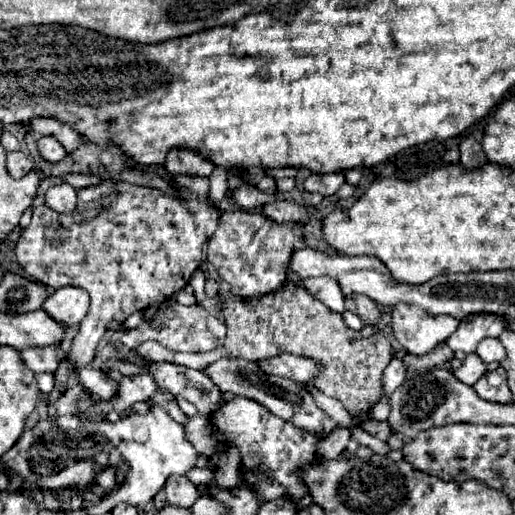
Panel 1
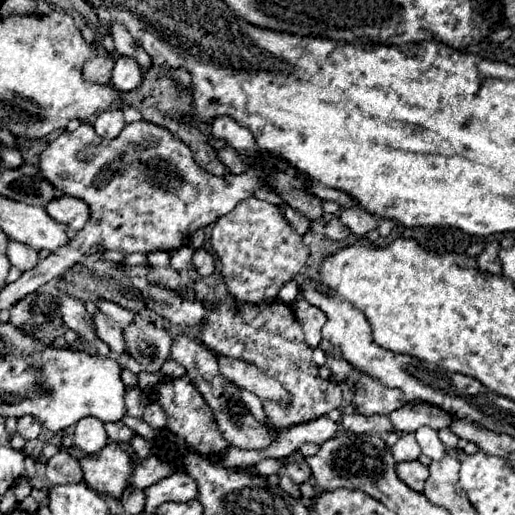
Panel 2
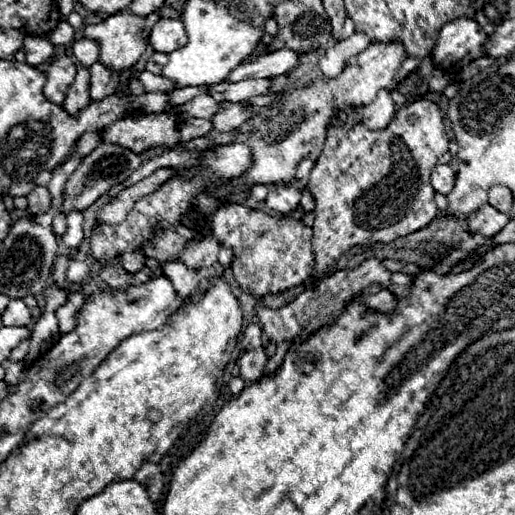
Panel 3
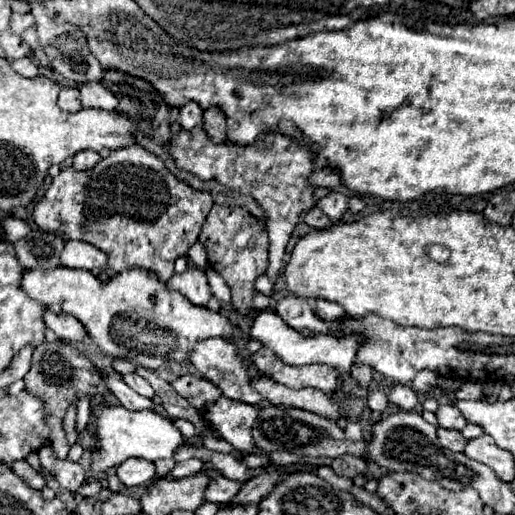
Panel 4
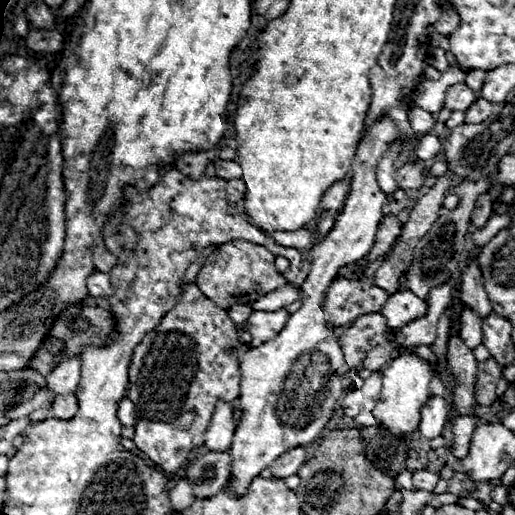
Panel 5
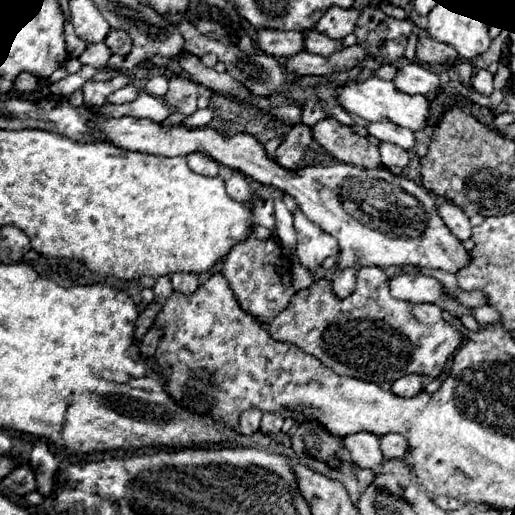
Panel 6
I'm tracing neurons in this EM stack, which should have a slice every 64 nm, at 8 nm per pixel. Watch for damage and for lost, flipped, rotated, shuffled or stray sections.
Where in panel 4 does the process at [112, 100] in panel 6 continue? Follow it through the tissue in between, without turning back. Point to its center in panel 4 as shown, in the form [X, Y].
[423, 384]

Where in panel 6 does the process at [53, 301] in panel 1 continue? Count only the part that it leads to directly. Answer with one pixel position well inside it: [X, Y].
[413, 286]

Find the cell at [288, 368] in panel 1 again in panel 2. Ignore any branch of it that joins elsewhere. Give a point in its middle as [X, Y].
[241, 375]

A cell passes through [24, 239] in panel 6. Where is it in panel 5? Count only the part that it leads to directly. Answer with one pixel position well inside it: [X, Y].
[270, 1]

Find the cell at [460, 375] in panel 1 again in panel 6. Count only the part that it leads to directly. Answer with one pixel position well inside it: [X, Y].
[96, 55]

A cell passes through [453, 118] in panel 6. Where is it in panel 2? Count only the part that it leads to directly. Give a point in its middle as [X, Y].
[37, 317]

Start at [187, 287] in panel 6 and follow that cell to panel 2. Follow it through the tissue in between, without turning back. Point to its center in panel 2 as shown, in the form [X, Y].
[335, 230]

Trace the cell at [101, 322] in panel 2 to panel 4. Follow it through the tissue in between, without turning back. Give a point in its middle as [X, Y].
[137, 383]

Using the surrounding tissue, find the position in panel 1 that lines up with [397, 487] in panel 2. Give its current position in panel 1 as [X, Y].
[483, 405]

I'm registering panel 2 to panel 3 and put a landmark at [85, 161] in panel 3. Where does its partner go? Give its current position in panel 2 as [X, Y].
[243, 452]

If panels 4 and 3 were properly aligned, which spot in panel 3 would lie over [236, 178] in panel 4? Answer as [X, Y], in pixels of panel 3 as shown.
[321, 296]

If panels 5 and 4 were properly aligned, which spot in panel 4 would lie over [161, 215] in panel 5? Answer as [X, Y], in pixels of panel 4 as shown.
[273, 151]

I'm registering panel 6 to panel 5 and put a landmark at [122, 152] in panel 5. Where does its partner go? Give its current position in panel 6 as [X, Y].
[151, 395]

